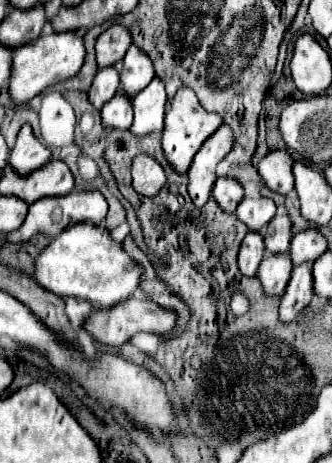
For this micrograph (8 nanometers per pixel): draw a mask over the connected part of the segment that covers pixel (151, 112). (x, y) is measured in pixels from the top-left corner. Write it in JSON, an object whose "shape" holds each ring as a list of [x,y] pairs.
{"shape":[[[154,78],[142,92],[132,98],[134,122],[130,132],[138,138],[148,134],[160,134],[164,128],[164,110],[166,110],[166,92],[160,78]]]}

